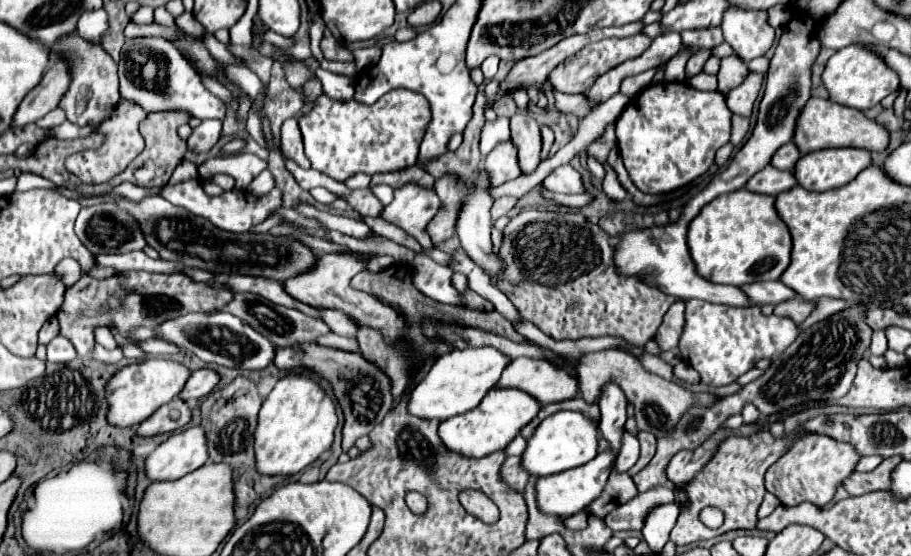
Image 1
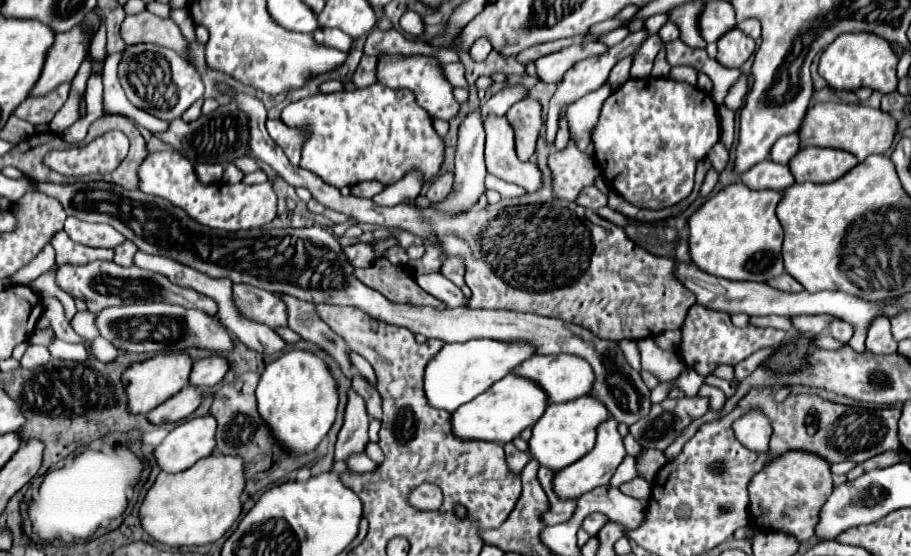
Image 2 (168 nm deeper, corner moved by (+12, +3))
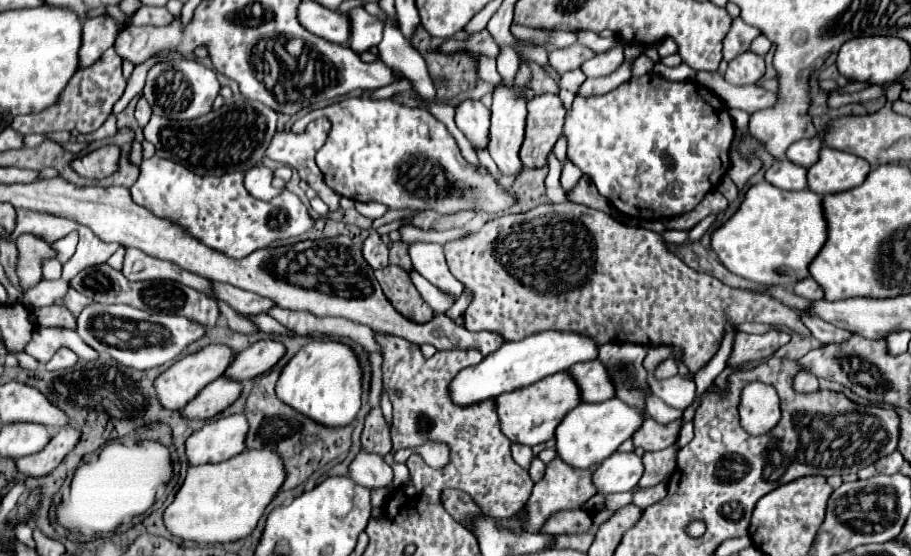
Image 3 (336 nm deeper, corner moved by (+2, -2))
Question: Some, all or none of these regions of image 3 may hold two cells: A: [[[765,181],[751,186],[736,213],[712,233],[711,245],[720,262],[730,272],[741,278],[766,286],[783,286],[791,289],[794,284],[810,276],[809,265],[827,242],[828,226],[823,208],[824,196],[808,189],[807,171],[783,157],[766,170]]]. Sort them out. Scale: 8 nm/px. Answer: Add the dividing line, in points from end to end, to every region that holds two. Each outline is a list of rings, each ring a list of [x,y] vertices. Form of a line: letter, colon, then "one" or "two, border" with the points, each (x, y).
A: two, border (765, 181), (788, 190), (807, 189)

